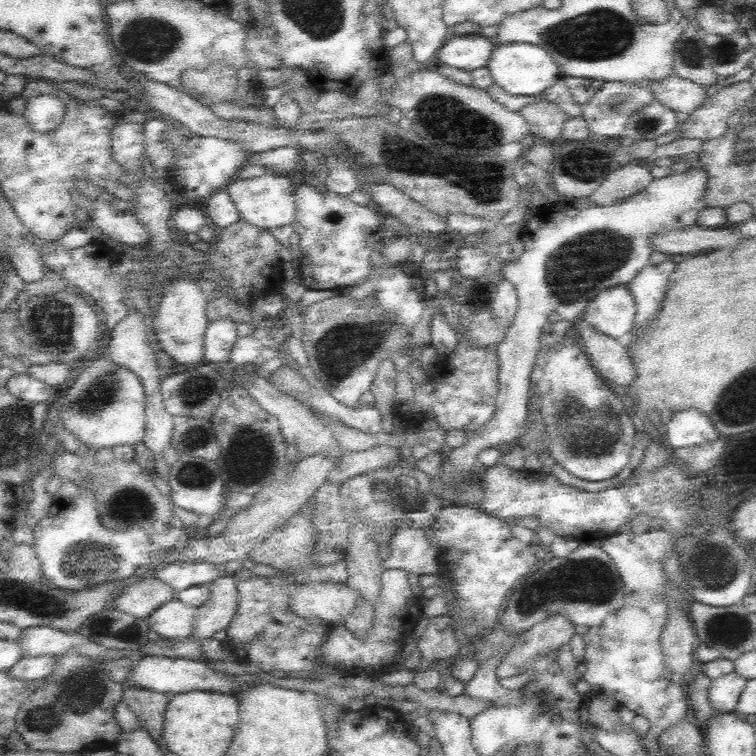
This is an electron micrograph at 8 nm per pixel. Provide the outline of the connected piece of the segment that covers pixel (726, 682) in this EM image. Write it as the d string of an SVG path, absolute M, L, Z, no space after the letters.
M730 672L730 674L724 674L716 680L712 680L708 686L710 704L720 712L732 712L738 704L740 694L744 692L746 682L748 680L738 676L736 672Z

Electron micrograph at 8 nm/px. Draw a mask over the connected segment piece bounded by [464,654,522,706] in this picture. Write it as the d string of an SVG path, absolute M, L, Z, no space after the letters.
M498 654L496 658L480 664L476 674L468 680L464 694L490 700L494 706L516 706L516 704L520 704L522 696L516 694L516 690L508 690L508 688L500 686L500 678L496 676L496 672L498 672L498 666L502 664L502 660L504 660L504 656Z

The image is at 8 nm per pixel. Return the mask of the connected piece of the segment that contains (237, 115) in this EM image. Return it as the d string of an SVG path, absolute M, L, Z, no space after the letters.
M220 102L220 104L210 104L212 112L218 114L220 118L226 118L230 122L244 120L252 124L280 124L280 118L272 110L260 110L262 106L238 106L232 102Z

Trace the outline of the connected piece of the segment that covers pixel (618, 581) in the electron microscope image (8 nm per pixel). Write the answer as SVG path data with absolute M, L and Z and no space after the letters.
M582 542L580 548L568 558L554 556L544 568L534 570L528 578L518 582L508 596L498 624L510 634L524 634L546 618L562 614L576 626L582 624L592 628L602 624L606 616L614 616L616 610L624 606L624 596L624 582L612 558L602 546L596 546L594 542Z

